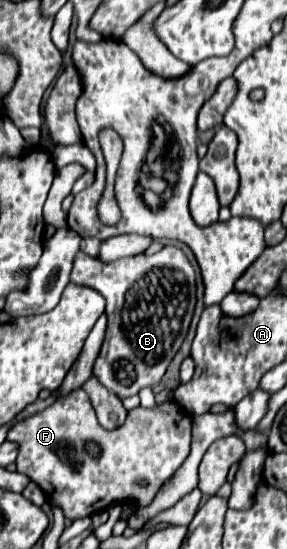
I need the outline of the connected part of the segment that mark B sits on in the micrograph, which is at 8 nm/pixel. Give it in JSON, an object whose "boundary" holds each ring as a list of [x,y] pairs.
{"boundary":[[[166,246],[152,256],[130,256],[112,264],[90,258],[80,252],[74,258],[70,282],[88,286],[106,298],[106,362],[94,364],[94,376],[118,398],[128,398],[144,386],[154,386],[164,376],[170,360],[186,338],[194,306],[196,280],[184,252]]]}

